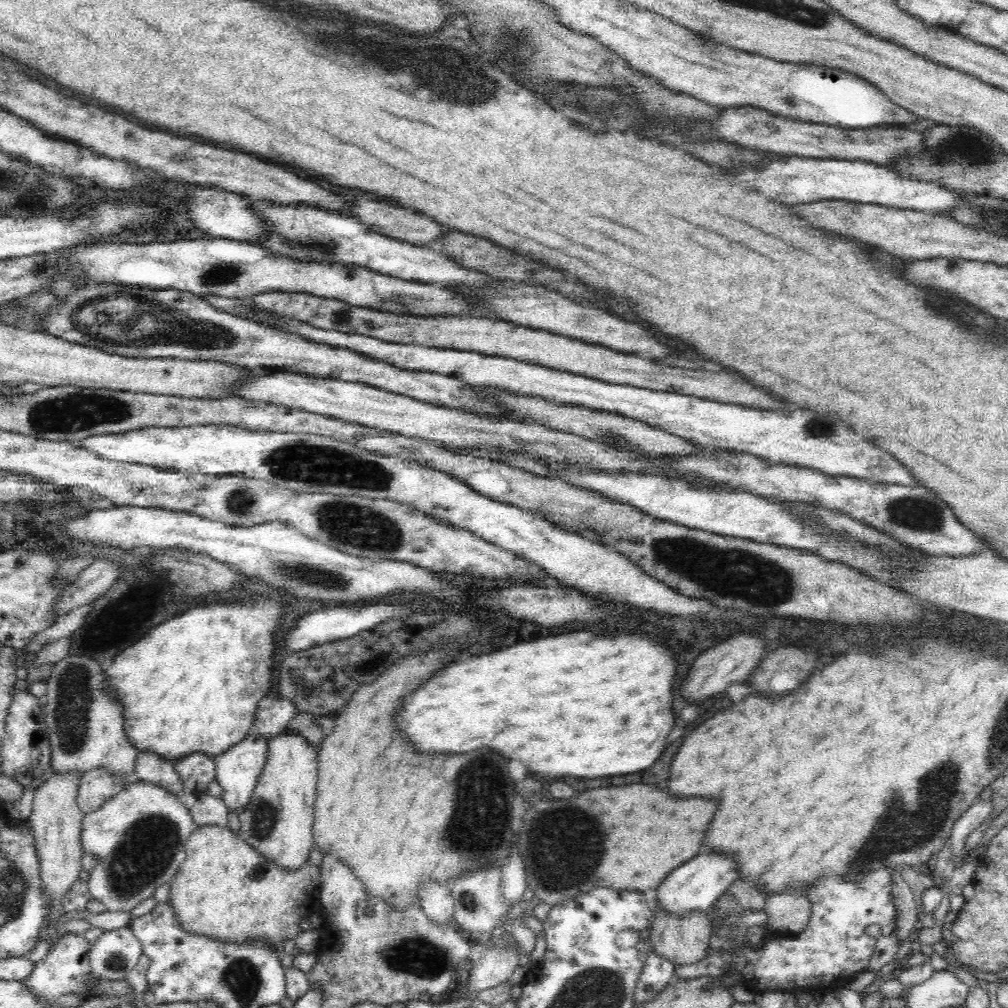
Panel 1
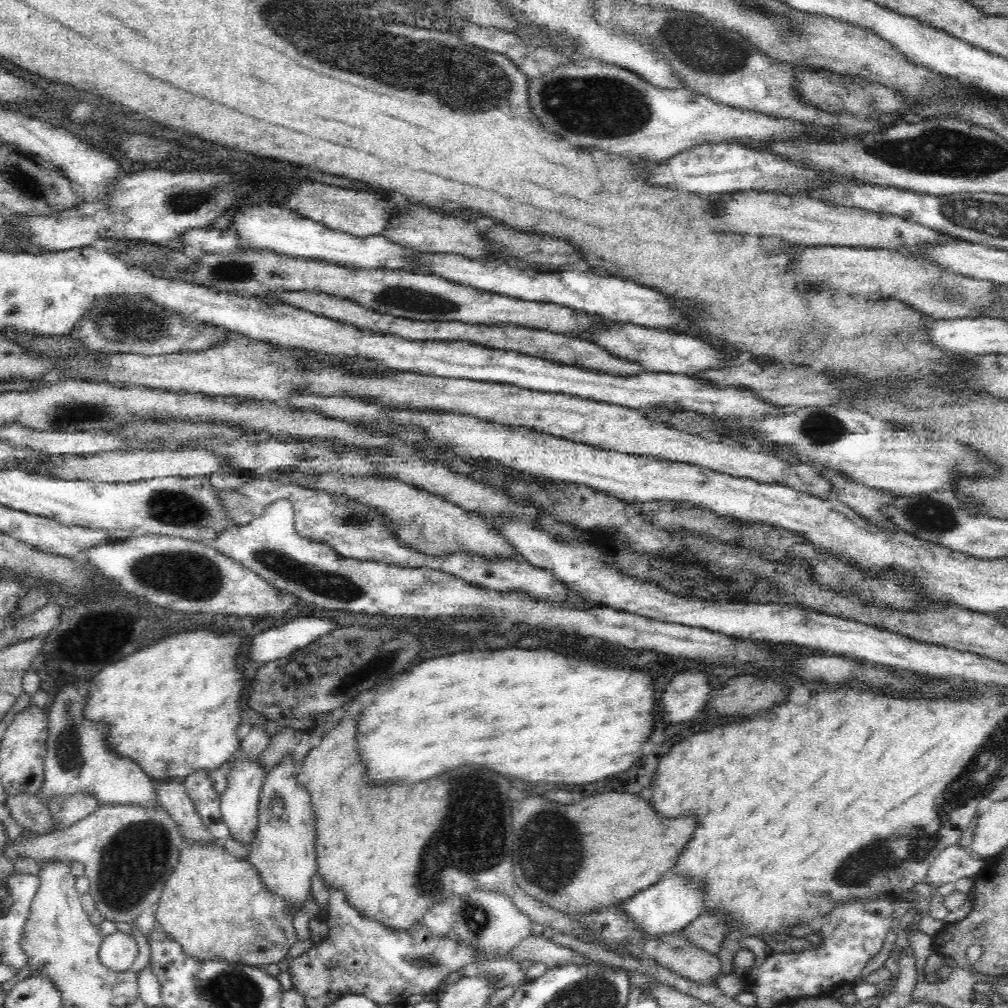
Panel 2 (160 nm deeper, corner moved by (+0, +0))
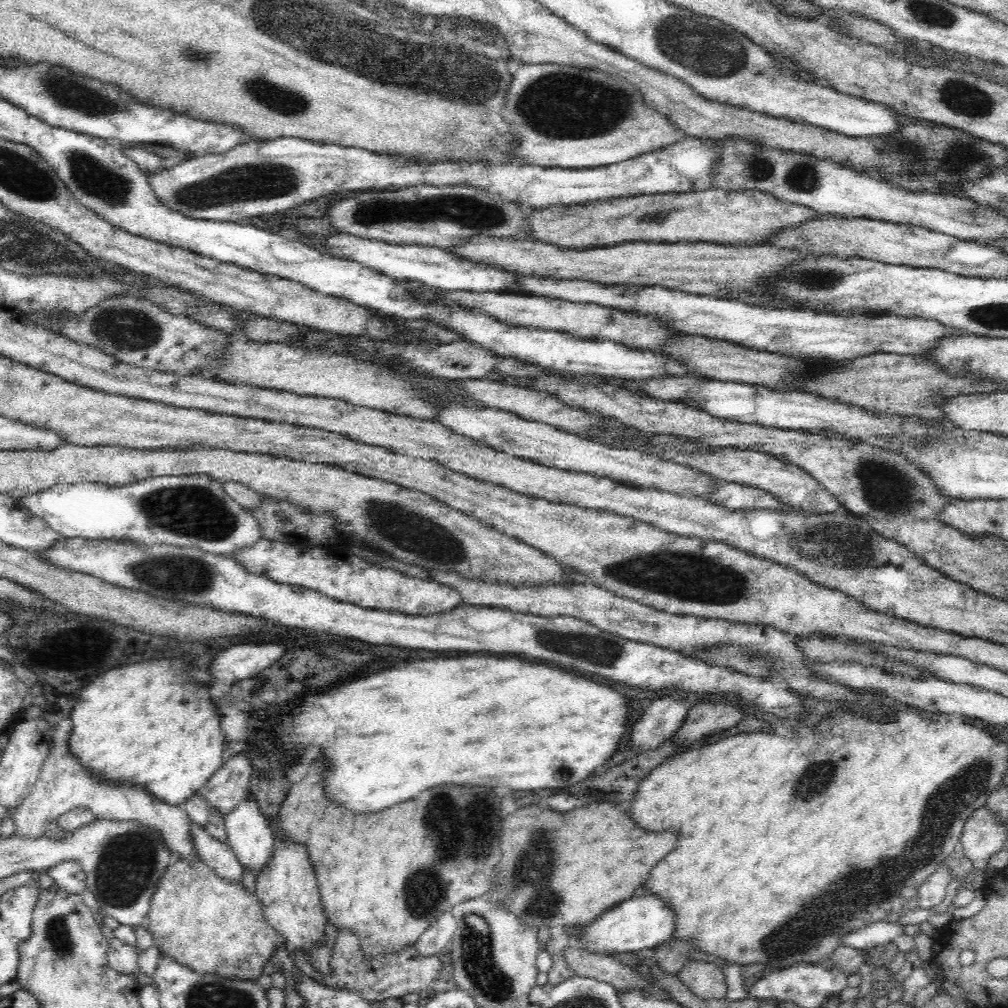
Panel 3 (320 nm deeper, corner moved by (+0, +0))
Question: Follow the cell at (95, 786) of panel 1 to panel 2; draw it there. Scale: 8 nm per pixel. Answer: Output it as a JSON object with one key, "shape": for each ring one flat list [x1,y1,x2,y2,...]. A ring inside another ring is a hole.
{"shape":[[76,794,70,798,52,798,47,808,50,810,56,825,68,827,88,818,100,805,97,799,85,794]]}

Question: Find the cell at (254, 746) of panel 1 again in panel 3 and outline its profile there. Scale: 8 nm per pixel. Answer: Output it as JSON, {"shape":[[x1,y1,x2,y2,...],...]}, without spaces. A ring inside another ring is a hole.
{"shape":[[253,798,246,799,224,818,227,846,244,871,253,874,270,866,274,858,274,838,267,818,260,813]]}

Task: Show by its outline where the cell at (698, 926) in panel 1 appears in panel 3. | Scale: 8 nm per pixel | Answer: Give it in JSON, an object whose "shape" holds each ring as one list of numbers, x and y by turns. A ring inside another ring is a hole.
{"shape":[[687,959,678,977,697,997,706,1000,727,998,728,985,724,973,712,963,705,963,702,959,695,962]]}

